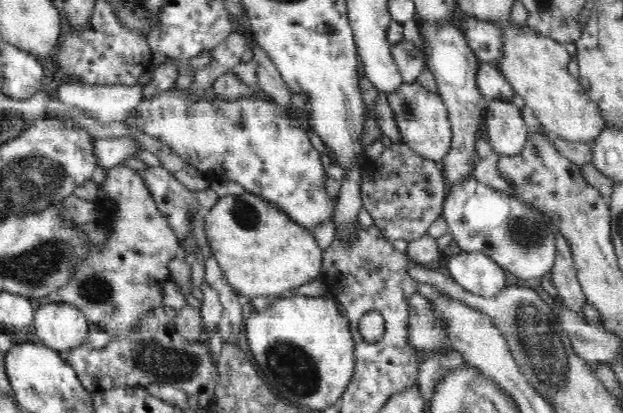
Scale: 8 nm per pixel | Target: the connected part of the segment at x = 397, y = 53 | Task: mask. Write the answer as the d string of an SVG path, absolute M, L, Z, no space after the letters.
M403 40L391 47L392 58L402 74L404 84L414 84L425 67L425 53L412 42Z

